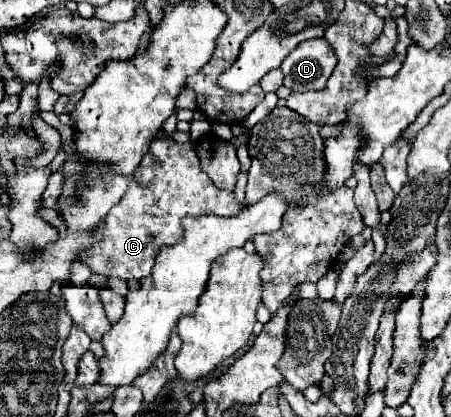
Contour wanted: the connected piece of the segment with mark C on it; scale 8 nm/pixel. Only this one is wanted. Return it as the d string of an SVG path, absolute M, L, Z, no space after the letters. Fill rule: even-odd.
M157 136L149 152L135 170L135 182L129 184L125 196L113 210L109 210L103 226L97 228L97 242L79 252L95 274L117 276L121 280L139 280L149 276L157 250L163 244L175 244L183 238L181 218L213 212L217 216L231 216L241 210L235 196L217 190L209 176L201 170L195 146L191 142L177 144L169 136Z

